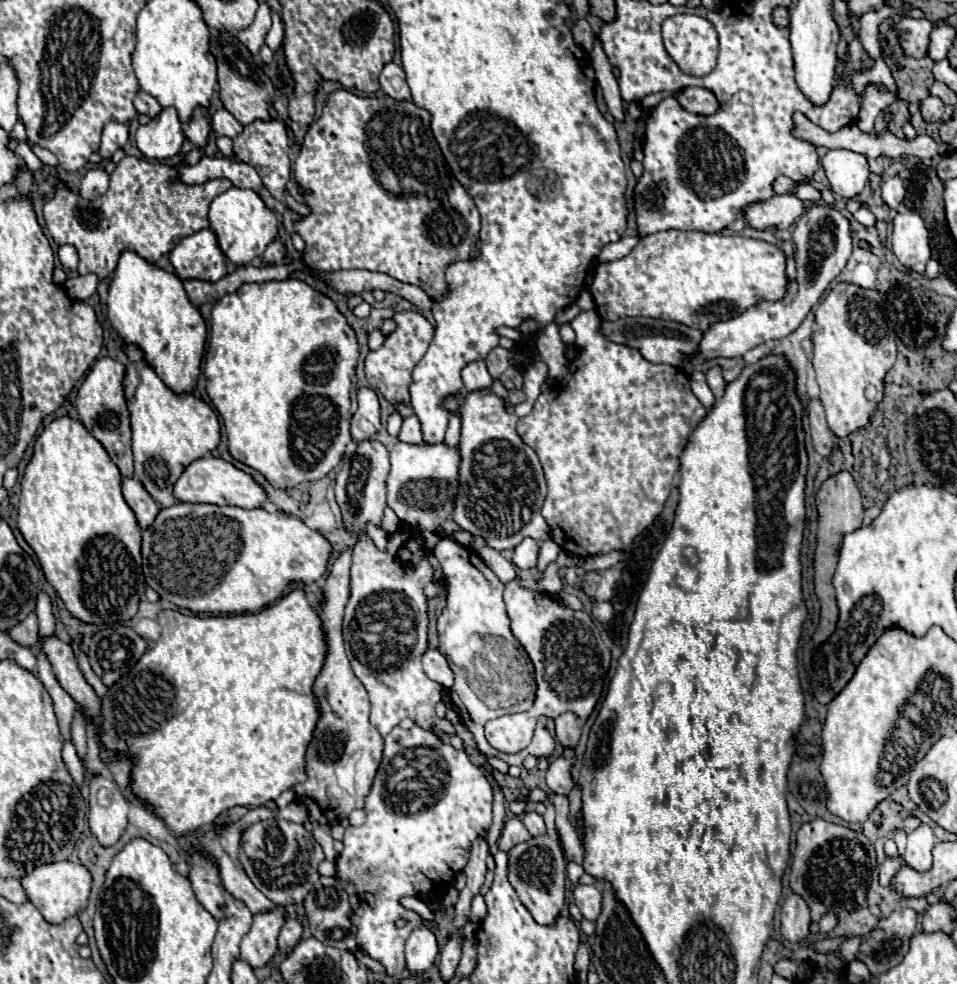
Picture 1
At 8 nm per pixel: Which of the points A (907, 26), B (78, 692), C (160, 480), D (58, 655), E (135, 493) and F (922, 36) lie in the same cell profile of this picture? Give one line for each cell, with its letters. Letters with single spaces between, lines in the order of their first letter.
A F
B D
C
E

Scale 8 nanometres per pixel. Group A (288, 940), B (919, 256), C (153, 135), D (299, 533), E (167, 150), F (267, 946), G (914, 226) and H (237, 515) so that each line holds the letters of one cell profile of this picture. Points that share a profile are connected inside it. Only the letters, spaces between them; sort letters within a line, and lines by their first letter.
A
B G
C E
D H
F

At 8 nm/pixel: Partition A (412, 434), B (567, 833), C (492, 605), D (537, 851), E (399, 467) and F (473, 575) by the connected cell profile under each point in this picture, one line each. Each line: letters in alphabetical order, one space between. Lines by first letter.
A
B
C F
D
E

